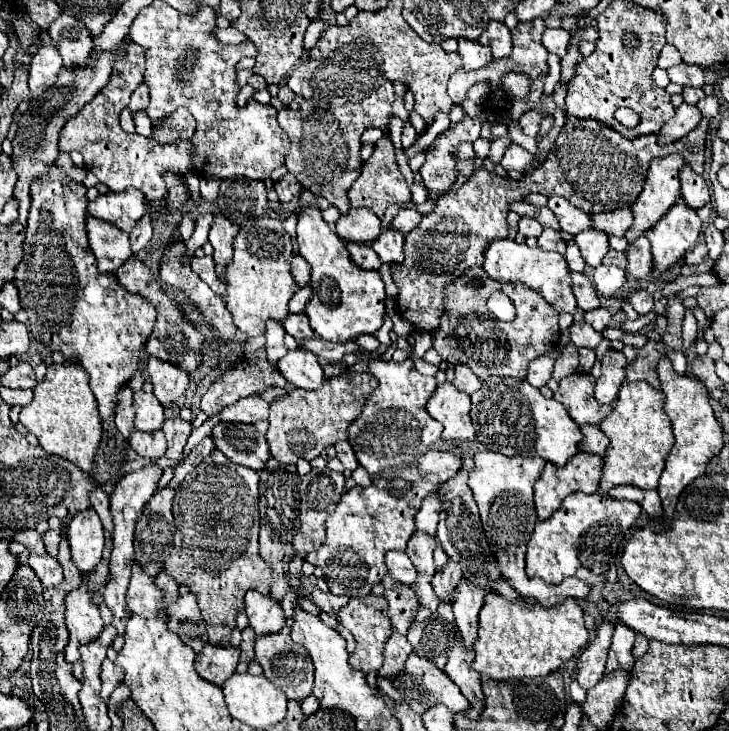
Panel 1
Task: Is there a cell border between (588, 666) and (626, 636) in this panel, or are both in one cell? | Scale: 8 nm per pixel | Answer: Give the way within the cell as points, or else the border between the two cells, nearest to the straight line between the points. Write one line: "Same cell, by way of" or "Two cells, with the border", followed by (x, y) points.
Two cells, with the border (605, 673), (605, 665), (607, 662), (608, 650), (610, 649), (615, 623)

